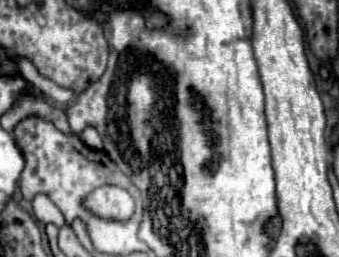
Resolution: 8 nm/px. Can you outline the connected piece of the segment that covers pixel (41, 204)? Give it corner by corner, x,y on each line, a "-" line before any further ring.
38,194
34,200
32,200
32,206
34,206
34,216
42,222
42,224
56,224
58,228
64,226
64,218
62,218
62,212
52,204
52,200
48,200
48,196
44,194

